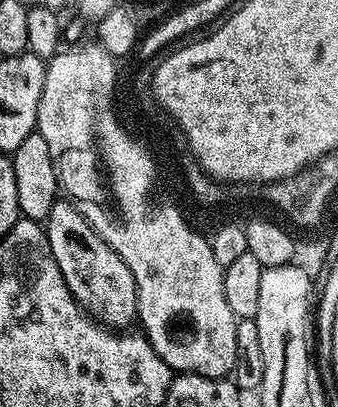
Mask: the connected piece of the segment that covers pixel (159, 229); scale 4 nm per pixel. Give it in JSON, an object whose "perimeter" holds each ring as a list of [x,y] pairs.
{"perimeter":[[[97,42],[91,44],[79,44],[76,48],[64,47],[55,53],[50,60],[46,61],[47,73],[45,74],[45,86],[41,90],[41,102],[37,110],[37,135],[45,138],[49,145],[49,154],[53,158],[55,173],[59,179],[60,189],[65,193],[66,199],[74,204],[75,208],[89,222],[91,227],[102,240],[107,243],[129,266],[133,274],[133,282],[137,286],[137,324],[149,343],[153,346],[156,354],[169,365],[172,373],[190,374],[193,376],[204,376],[221,380],[230,377],[233,370],[233,362],[237,358],[237,317],[233,310],[229,310],[229,302],[225,302],[223,290],[223,269],[220,268],[217,258],[213,258],[210,239],[206,235],[194,232],[189,225],[183,221],[183,216],[171,204],[154,204],[147,195],[155,188],[155,172],[157,173],[156,157],[149,151],[145,143],[138,144],[129,133],[123,129],[119,116],[115,113],[115,64],[116,57],[110,56],[107,51]]]}

